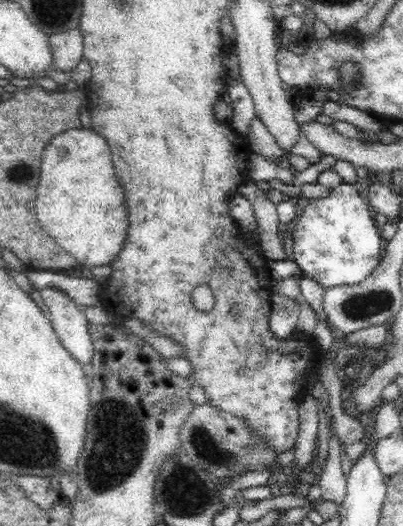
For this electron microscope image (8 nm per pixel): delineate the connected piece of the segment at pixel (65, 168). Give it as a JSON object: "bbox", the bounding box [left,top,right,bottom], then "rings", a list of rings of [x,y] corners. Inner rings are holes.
{"bbox":[35,124,129,267],"rings":[[[87,124],[61,132],[41,158],[35,213],[38,224],[76,259],[78,267],[104,266],[119,255],[128,236],[129,212],[107,140]]]}

